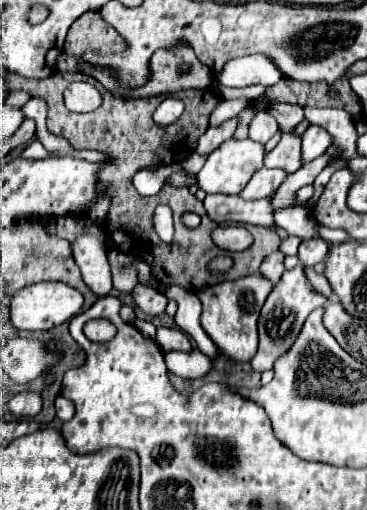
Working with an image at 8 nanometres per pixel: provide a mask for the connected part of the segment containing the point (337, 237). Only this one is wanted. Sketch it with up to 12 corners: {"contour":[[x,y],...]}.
{"contour":[[320,227],[318,233],[322,239],[344,243],[348,233],[342,229]]}

